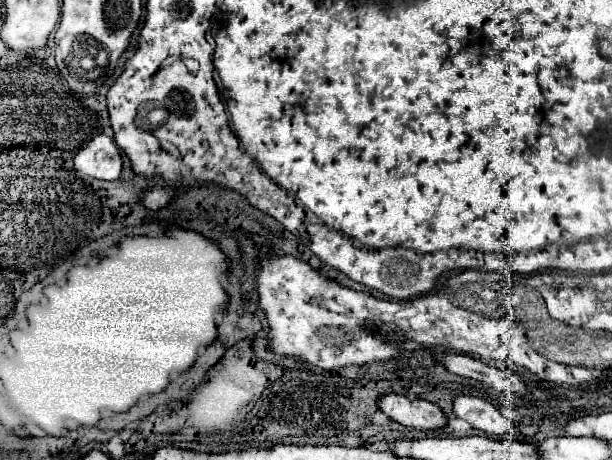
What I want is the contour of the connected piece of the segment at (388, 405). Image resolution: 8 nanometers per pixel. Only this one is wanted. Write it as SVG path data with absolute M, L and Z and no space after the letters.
M384 394L376 400L376 404L386 416L400 422L402 426L430 430L430 428L440 428L446 424L442 410L436 404L430 404L420 398L410 400L402 394Z

